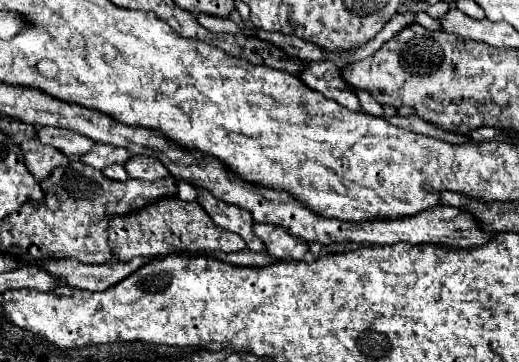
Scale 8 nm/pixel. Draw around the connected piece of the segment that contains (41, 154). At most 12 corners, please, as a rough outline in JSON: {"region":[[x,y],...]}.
{"region":[[37,140],[21,144],[27,170],[35,180],[51,176],[69,162],[63,152]]}

